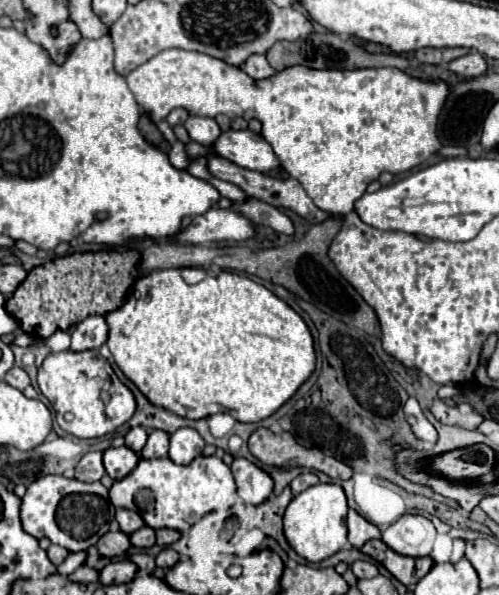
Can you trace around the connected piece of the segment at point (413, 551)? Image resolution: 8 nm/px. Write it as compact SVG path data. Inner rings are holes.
M403 515L399 521L383 531L383 541L399 555L407 557L427 557L431 555L435 539L435 527L429 519L421 515Z

